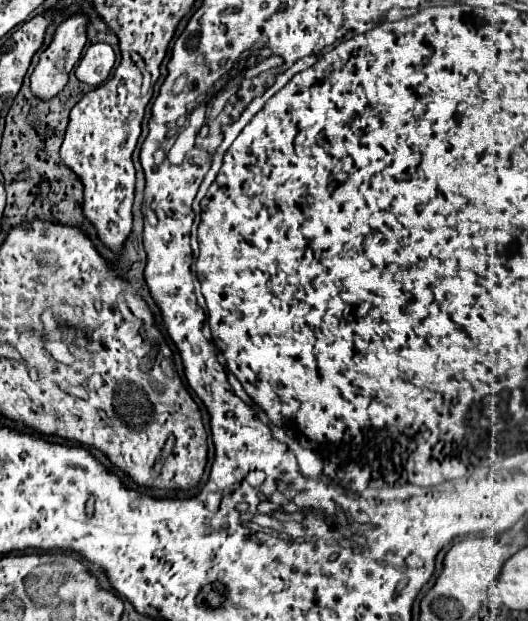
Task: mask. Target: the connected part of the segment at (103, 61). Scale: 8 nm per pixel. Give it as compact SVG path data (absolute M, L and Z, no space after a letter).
M93 44L79 60L75 76L83 84L99 86L109 78L113 64L115 64L113 48L109 44Z

